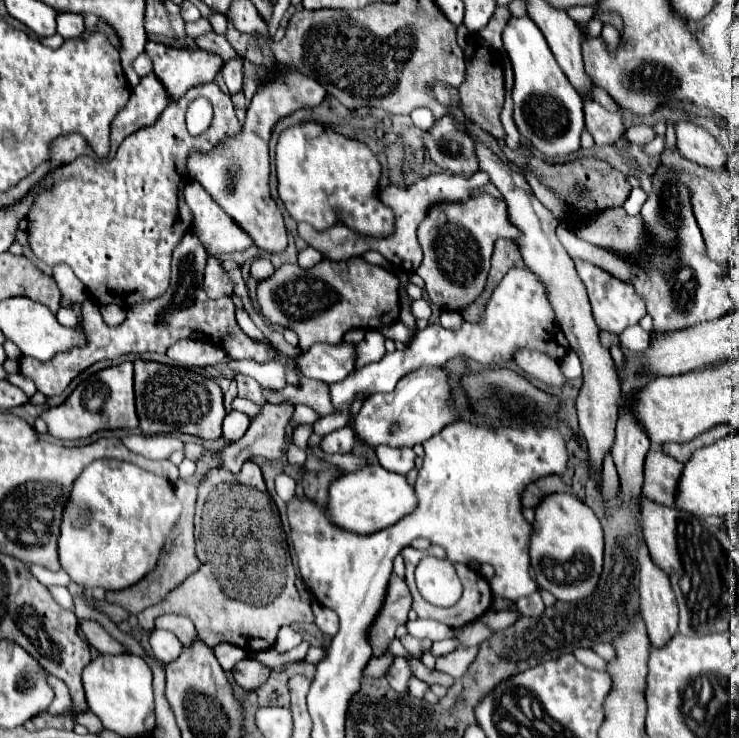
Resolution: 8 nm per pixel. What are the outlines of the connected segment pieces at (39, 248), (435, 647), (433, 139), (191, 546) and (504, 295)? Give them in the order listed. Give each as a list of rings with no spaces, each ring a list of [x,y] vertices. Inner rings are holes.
[[[203,83],[187,91],[179,101],[171,103],[153,125],[141,127],[131,133],[117,149],[115,157],[109,161],[95,161],[91,157],[77,157],[73,163],[59,167],[53,173],[49,189],[45,189],[35,205],[29,211],[29,243],[33,253],[45,261],[49,267],[63,261],[67,263],[75,275],[85,283],[89,295],[99,305],[115,303],[123,309],[131,309],[133,305],[155,299],[163,295],[171,281],[171,253],[179,239],[191,231],[191,211],[185,209],[185,221],[181,219],[181,199],[183,187],[191,181],[185,169],[187,153],[196,149],[209,151],[217,141],[221,141],[227,133],[239,133],[241,123],[235,117],[235,109],[231,97],[225,95],[215,83]],[[195,97],[205,97],[213,105],[213,121],[209,129],[200,137],[191,137],[185,129],[185,111],[187,105]],[[175,223],[185,225],[183,229],[173,229]]]
[[[447,639],[447,641],[437,641],[437,643],[433,643],[433,645],[431,645],[431,649],[429,649],[429,651],[425,651],[425,653],[431,653],[433,657],[439,657],[439,655],[445,655],[445,653],[449,653],[449,651],[457,649],[457,647],[459,647],[459,643],[455,643],[455,641],[451,641],[451,639]]]
[[[441,117],[429,131],[423,131],[423,145],[429,157],[451,173],[475,173],[477,159],[473,141],[465,131],[457,129],[451,117]]]
[[[177,481],[175,483],[175,489],[179,493],[179,499],[183,503],[183,513],[175,525],[175,529],[171,531],[163,551],[161,551],[161,559],[157,563],[157,571],[151,571],[149,575],[145,575],[139,583],[135,583],[133,587],[129,589],[123,589],[123,591],[107,591],[107,601],[109,603],[117,603],[121,605],[123,609],[127,609],[129,613],[139,613],[159,601],[163,601],[163,597],[173,589],[177,587],[187,575],[191,575],[193,571],[197,571],[199,563],[197,563],[197,557],[195,557],[195,541],[193,541],[193,513],[195,513],[195,497],[197,497],[197,489],[195,485],[189,485],[185,481]]]
[[[511,269],[503,277],[503,281],[497,285],[497,289],[493,291],[493,295],[487,303],[487,309],[477,325],[463,323],[455,331],[443,329],[441,325],[429,325],[427,329],[419,331],[413,337],[413,343],[405,343],[401,349],[387,353],[381,361],[369,363],[369,365],[353,371],[353,375],[349,375],[341,383],[333,383],[329,387],[333,413],[317,419],[311,425],[313,433],[323,437],[335,429],[349,425],[353,399],[365,399],[373,393],[389,393],[395,389],[395,385],[401,377],[409,375],[409,371],[415,371],[417,367],[423,367],[423,365],[437,367],[457,355],[475,359],[483,365],[499,365],[499,363],[509,361],[517,347],[527,347],[527,349],[537,349],[537,351],[547,353],[551,349],[551,339],[555,337],[555,329],[557,329],[555,313],[547,301],[545,287],[539,281],[539,277],[535,273],[531,273],[529,269]]]

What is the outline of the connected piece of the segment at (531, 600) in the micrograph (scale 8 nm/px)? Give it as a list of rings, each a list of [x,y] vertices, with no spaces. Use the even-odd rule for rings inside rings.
[[[535,591],[535,593],[529,595],[529,597],[521,597],[521,599],[517,601],[517,607],[519,607],[519,613],[521,613],[521,615],[529,615],[529,617],[541,615],[543,609],[545,609],[539,591]]]

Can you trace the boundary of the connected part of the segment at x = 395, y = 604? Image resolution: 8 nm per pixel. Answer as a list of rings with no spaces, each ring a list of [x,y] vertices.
[[[393,573],[389,579],[385,603],[381,605],[381,611],[377,613],[377,619],[373,621],[367,633],[367,641],[373,649],[373,657],[379,657],[387,651],[387,647],[395,639],[395,629],[407,623],[409,609],[411,609],[411,593],[405,585],[405,579]]]

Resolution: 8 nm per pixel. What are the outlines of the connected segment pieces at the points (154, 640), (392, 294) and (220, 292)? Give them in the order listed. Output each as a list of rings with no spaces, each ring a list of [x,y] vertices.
[[[153,629],[151,637],[149,637],[149,645],[153,655],[161,661],[161,663],[171,663],[173,659],[179,657],[181,653],[181,641],[171,633],[171,631],[163,631],[163,629]]]
[[[361,257],[339,263],[325,259],[311,269],[285,263],[269,279],[257,281],[257,301],[269,323],[297,333],[301,351],[307,351],[315,343],[341,343],[353,329],[391,327],[399,321],[401,313],[397,275]]]
[[[213,257],[207,259],[205,277],[203,277],[203,289],[213,299],[219,299],[219,297],[223,297],[223,295],[233,291],[233,285],[231,285],[227,273],[223,271],[221,263],[217,259],[213,259]]]

